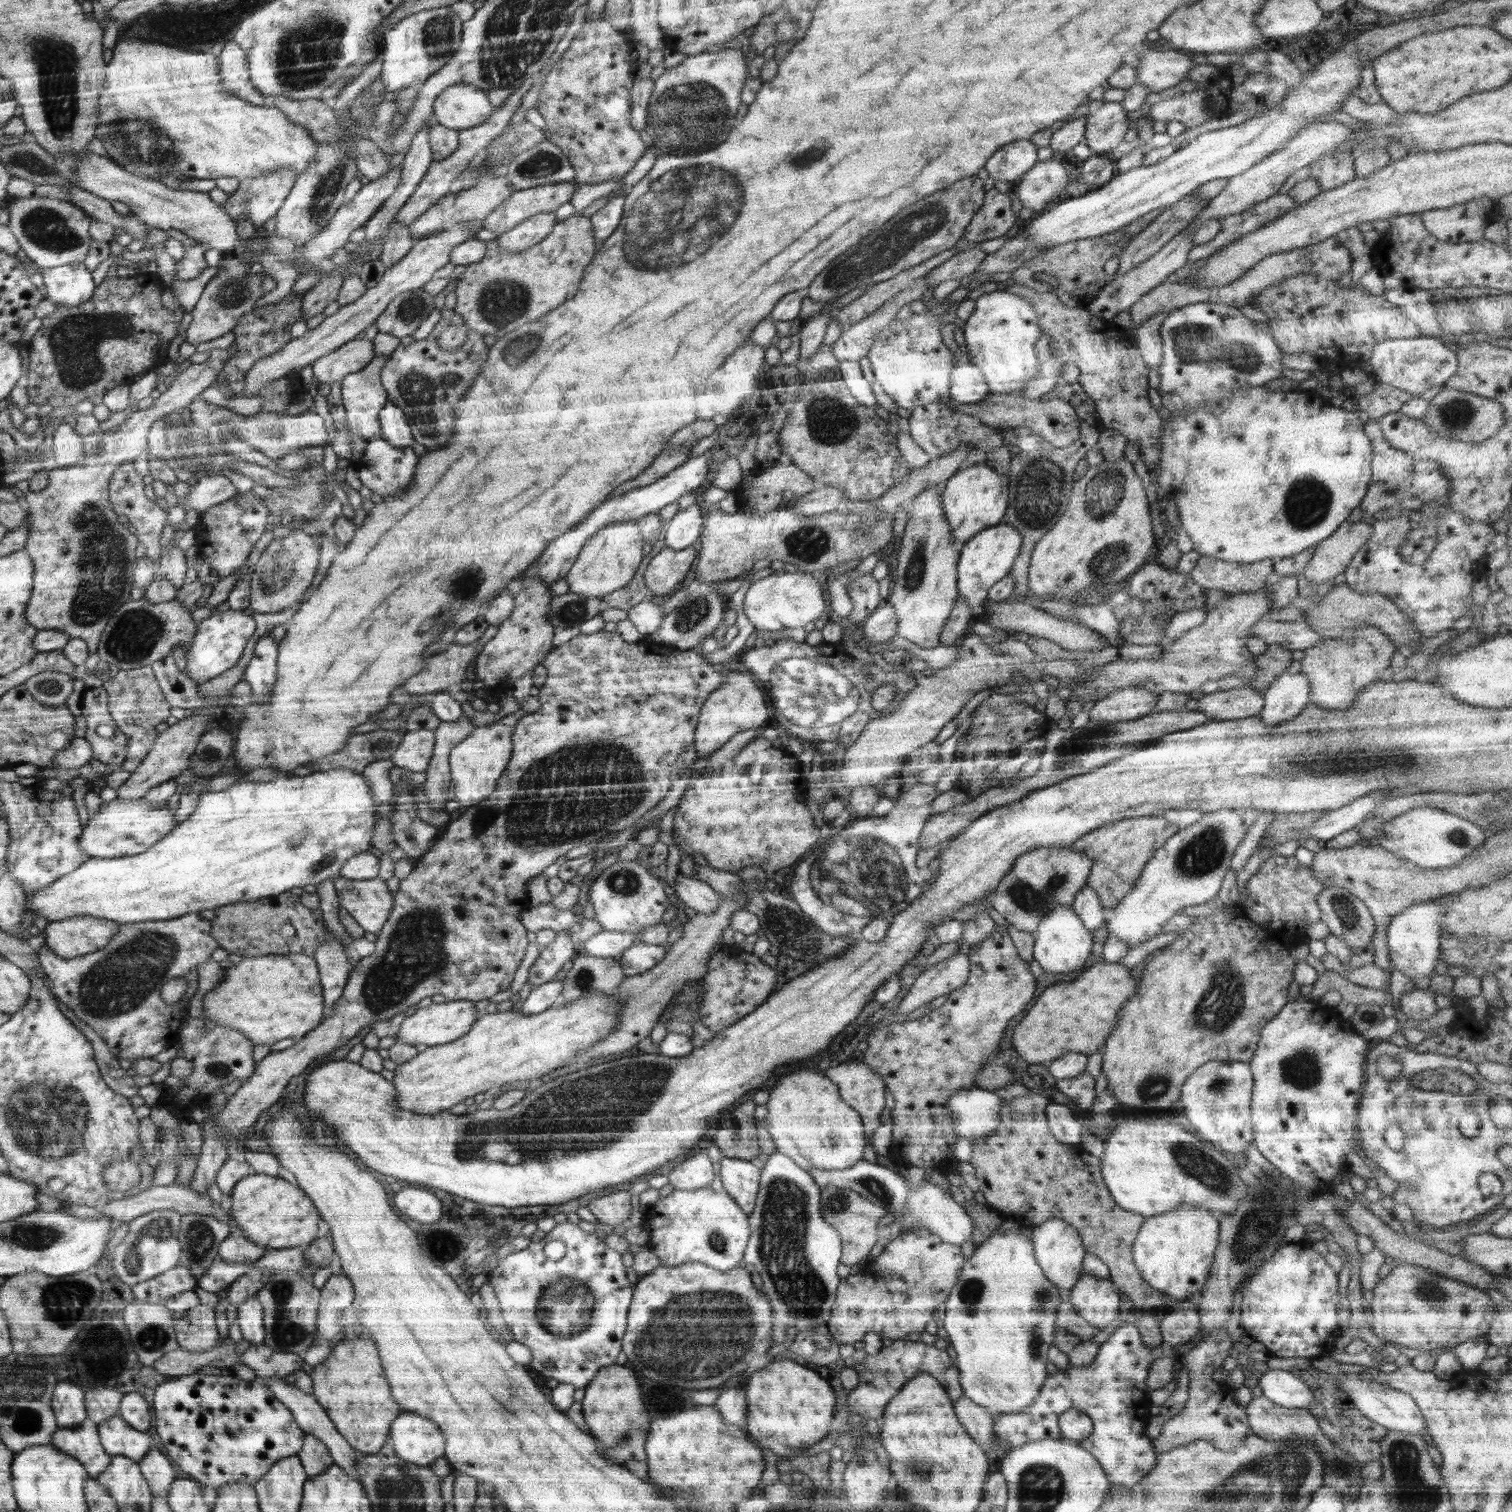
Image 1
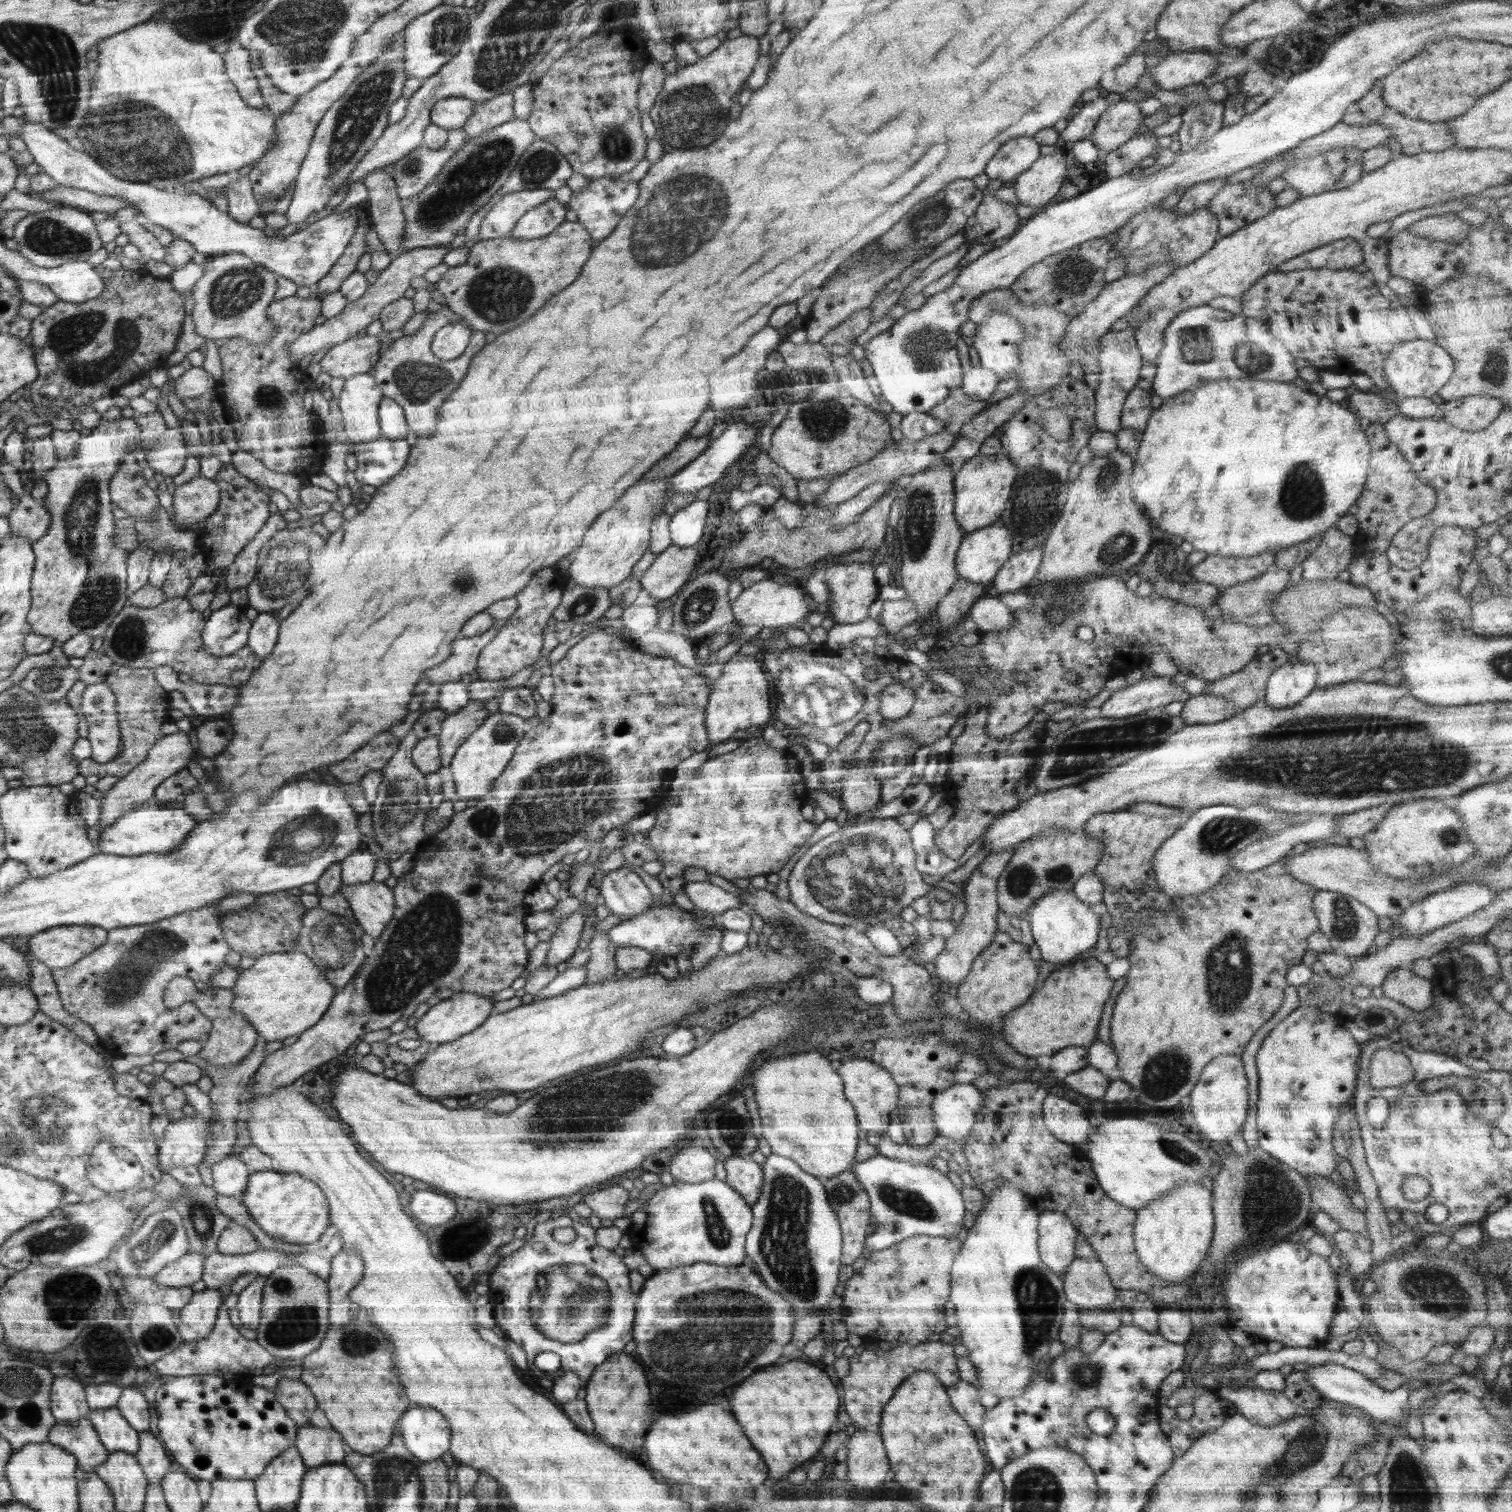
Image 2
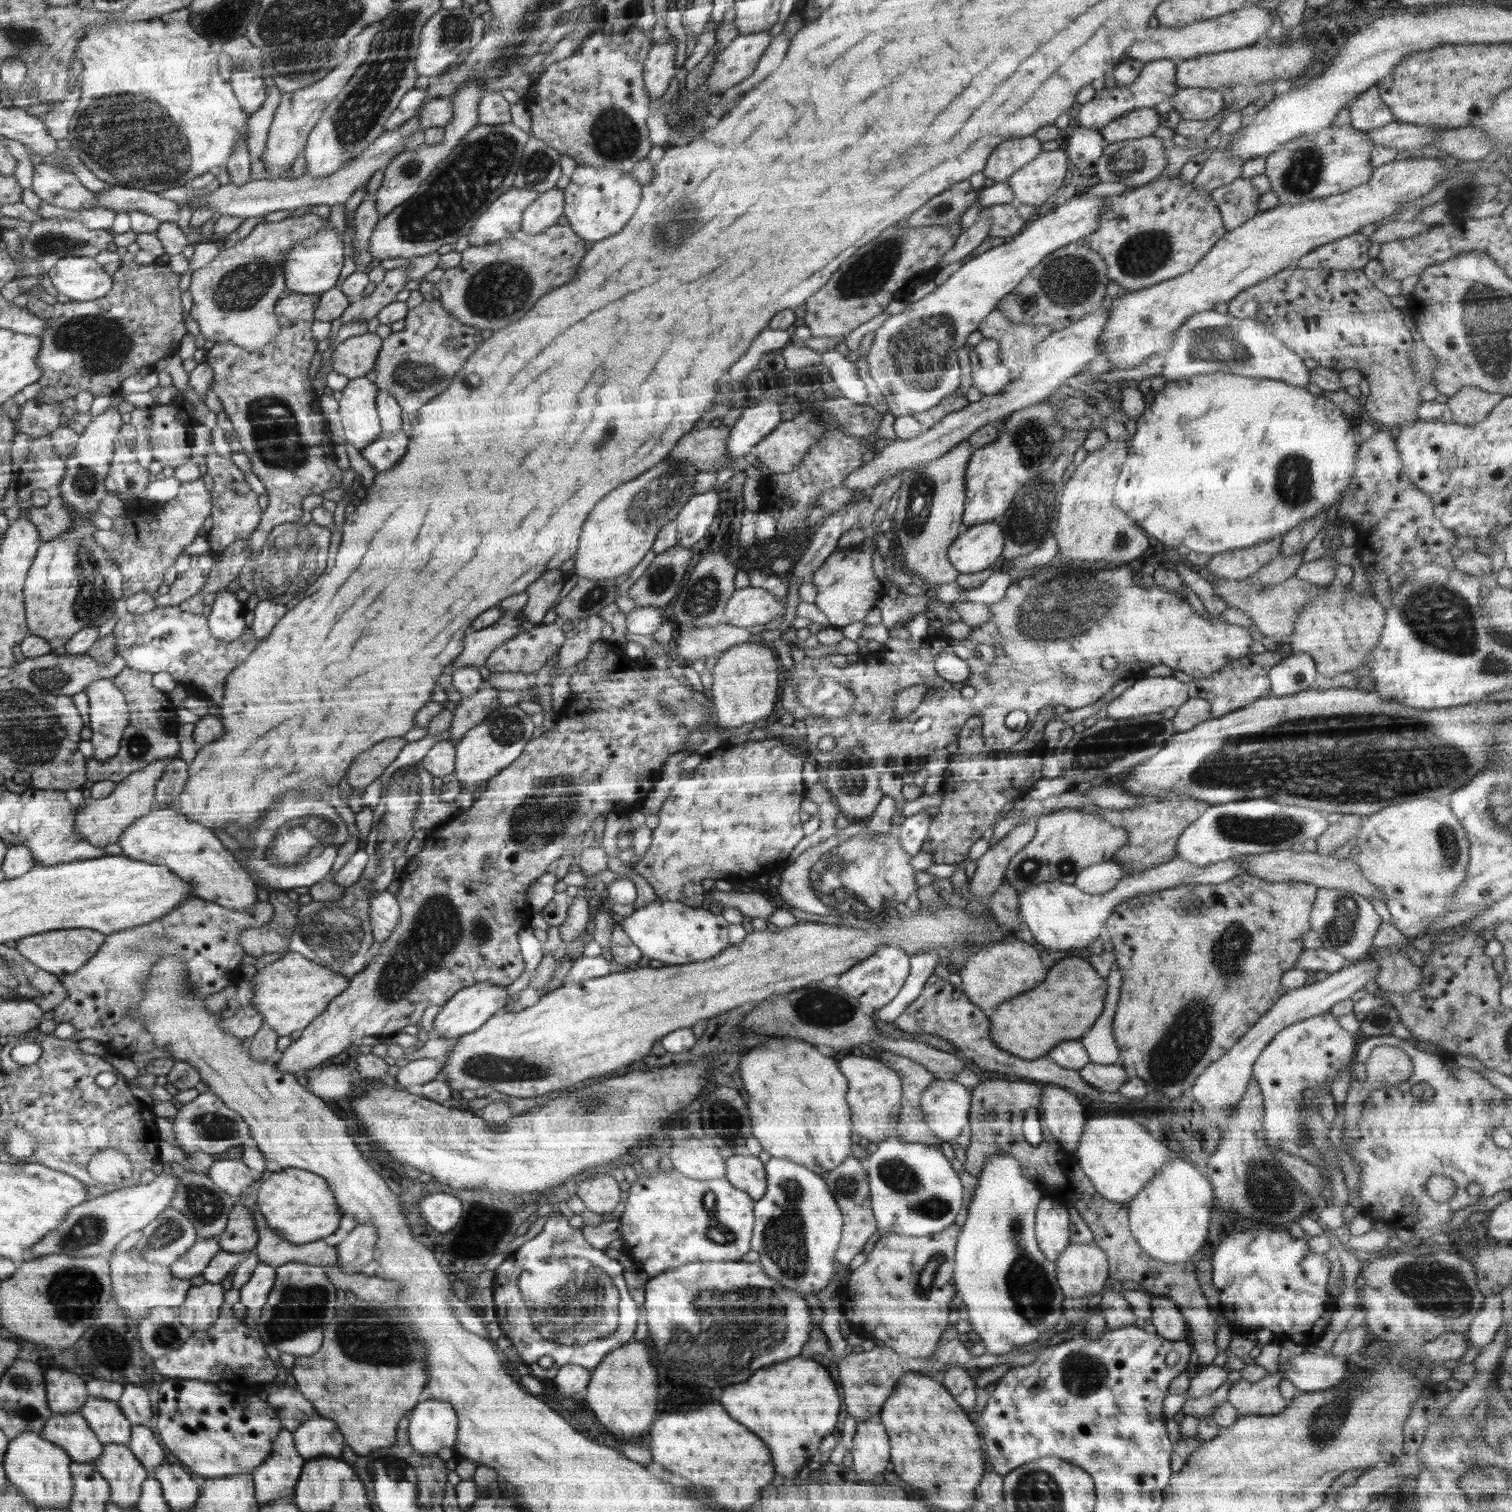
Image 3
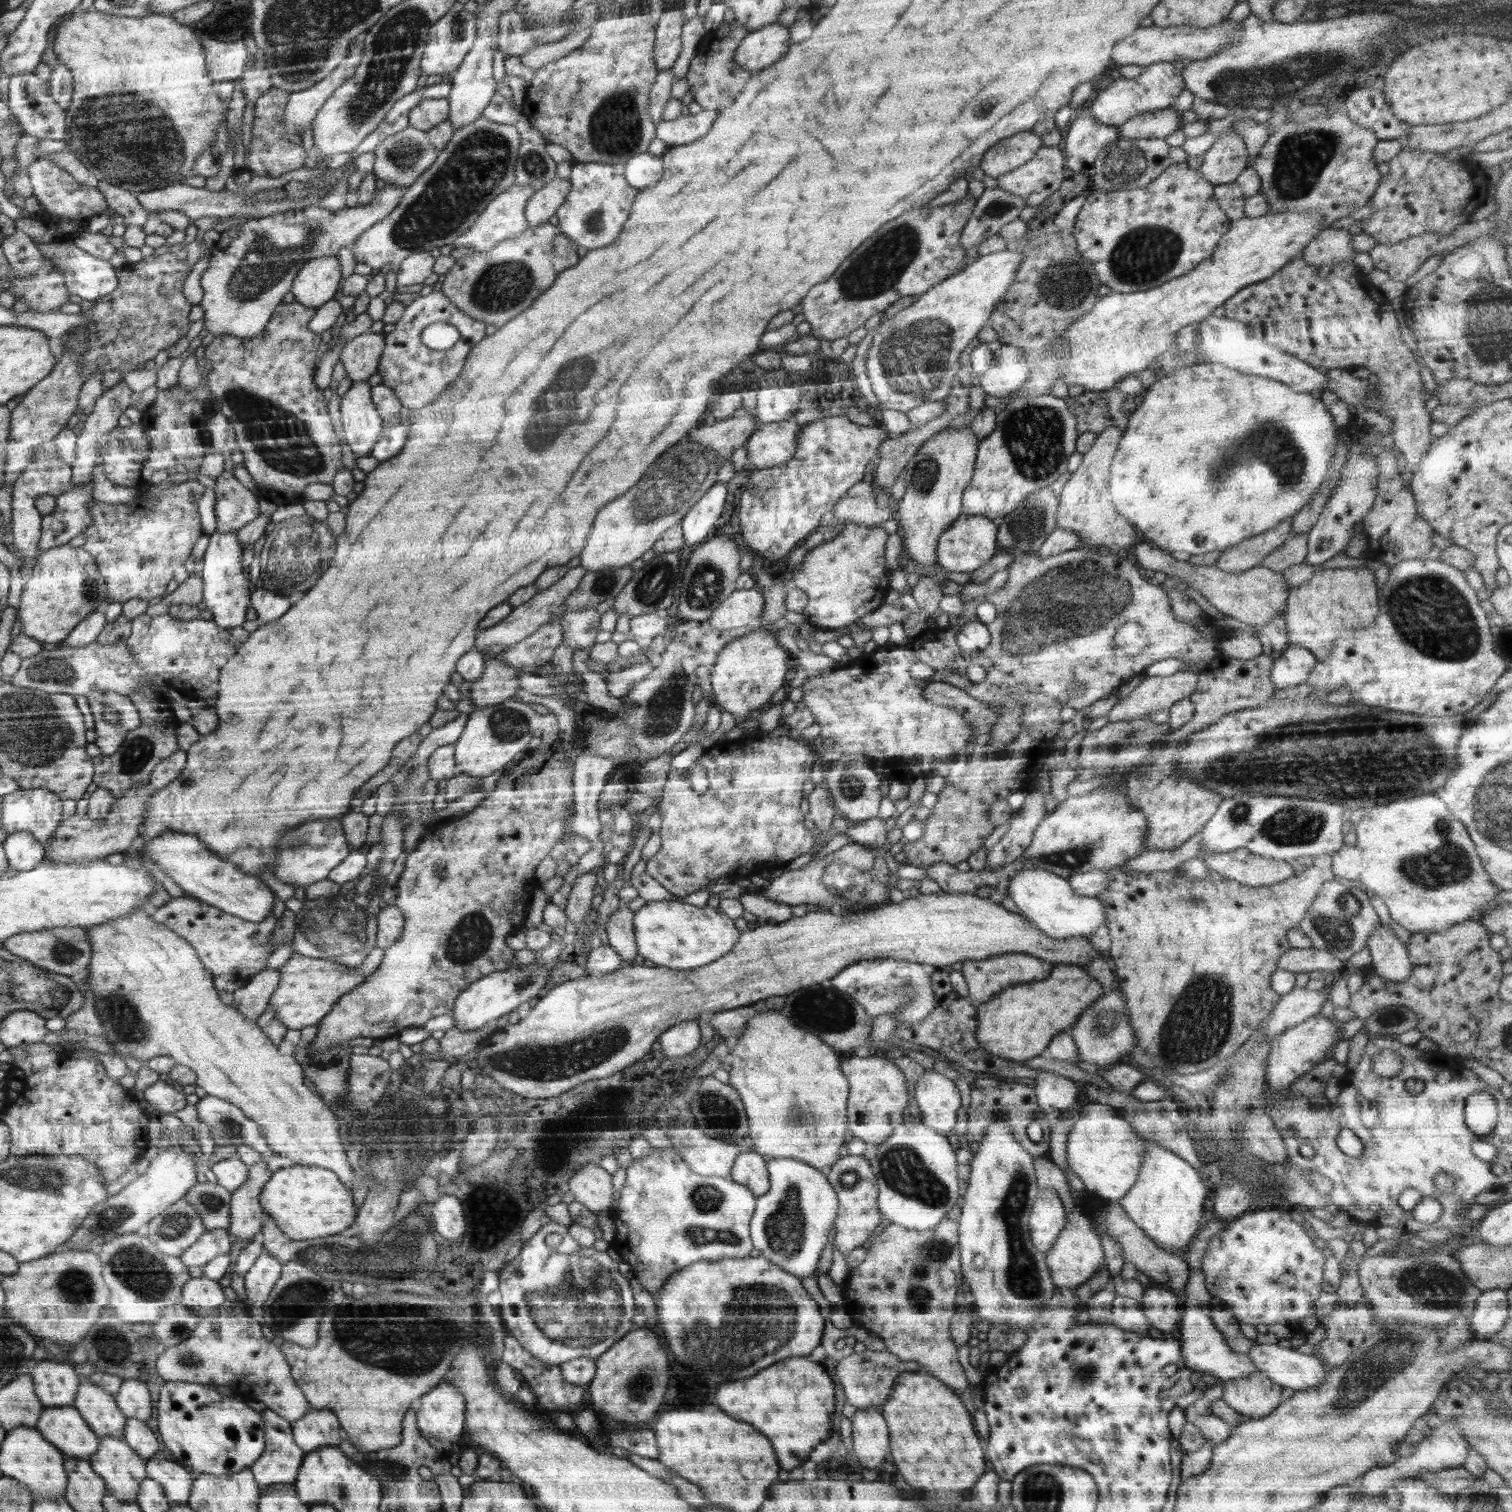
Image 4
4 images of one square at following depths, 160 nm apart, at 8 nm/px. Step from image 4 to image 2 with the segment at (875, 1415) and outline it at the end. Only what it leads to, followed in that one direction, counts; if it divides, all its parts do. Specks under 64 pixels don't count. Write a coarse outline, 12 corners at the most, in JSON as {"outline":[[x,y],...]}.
{"outline":[[876,1432],[847,1443],[847,1480],[866,1495],[890,1470]]}

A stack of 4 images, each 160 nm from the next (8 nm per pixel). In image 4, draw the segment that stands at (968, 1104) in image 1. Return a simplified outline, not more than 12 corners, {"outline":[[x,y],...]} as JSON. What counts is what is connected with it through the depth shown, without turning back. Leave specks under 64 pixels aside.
{"outline":[[936,1071],[915,1084],[923,1121],[950,1135],[961,1095],[954,1081]]}

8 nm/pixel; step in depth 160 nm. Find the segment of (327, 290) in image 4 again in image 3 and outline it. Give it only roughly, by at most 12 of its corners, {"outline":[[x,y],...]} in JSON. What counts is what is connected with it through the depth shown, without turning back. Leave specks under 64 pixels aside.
{"outline":[[327,221],[284,259],[287,288],[336,287],[344,239]]}

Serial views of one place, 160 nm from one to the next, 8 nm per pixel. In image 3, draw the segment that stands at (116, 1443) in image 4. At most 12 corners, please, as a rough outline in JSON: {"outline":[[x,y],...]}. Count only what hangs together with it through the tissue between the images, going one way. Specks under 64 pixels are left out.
{"outline":[[123,1444],[92,1461],[110,1482],[110,1502],[132,1509],[146,1468]]}

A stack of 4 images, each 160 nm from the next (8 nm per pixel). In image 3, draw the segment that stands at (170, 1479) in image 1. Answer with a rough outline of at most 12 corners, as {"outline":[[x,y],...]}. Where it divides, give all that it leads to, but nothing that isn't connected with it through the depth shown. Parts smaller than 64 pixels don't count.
{"outline":[[148,1424],[132,1427],[126,1445],[149,1471],[166,1462]]}

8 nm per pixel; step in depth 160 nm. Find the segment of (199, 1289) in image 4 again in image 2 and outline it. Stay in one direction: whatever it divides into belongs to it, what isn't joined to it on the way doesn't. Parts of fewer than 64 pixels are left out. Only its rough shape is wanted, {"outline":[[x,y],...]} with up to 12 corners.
{"outline":[[218,1290],[194,1292],[178,1310],[184,1341],[206,1339],[215,1328]]}

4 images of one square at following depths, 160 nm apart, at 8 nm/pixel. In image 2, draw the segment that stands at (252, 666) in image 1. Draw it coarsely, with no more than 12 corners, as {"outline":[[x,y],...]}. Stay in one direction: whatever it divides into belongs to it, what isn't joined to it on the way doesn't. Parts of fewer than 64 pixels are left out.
{"outline":[[259,613],[247,647],[255,668],[270,654],[278,636],[278,619]]}

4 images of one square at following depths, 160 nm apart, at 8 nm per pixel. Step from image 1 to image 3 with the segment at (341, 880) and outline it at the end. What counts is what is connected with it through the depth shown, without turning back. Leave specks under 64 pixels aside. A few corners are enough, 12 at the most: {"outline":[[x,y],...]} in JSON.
{"outline":[[384,891],[367,906],[373,940],[384,943],[402,915]]}

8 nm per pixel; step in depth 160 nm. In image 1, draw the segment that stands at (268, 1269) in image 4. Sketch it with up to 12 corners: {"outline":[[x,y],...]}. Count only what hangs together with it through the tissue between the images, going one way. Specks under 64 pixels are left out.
{"outline":[[254,1295],[237,1306],[243,1338],[263,1343],[263,1305]]}

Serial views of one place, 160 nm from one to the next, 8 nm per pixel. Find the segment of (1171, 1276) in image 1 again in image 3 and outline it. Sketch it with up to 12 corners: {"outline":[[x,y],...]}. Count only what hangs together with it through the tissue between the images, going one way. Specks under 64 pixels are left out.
{"outline":[[1179,1158],[1128,1201],[1144,1253],[1179,1263],[1209,1233],[1215,1194]]}

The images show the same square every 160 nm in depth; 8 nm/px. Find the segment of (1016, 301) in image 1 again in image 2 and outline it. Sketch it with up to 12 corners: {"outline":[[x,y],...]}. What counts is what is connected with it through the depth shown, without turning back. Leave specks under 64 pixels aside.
{"outline":[[1007,310],[978,324],[974,348],[1000,380],[1019,363],[1024,329]]}

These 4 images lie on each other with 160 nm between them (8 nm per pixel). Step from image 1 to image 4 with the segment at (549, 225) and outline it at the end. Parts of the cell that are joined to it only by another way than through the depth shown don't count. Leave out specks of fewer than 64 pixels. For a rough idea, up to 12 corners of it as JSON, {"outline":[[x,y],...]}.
{"outline":[[556,177],[535,192],[527,205],[533,227],[566,202],[569,178]]}

